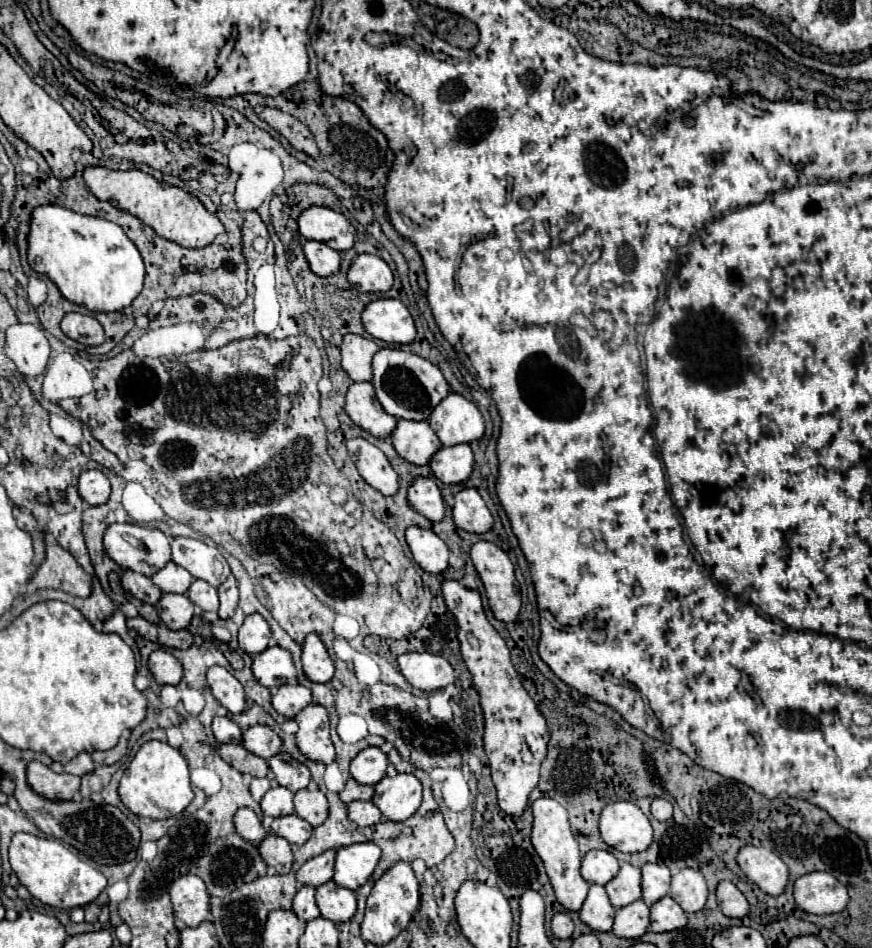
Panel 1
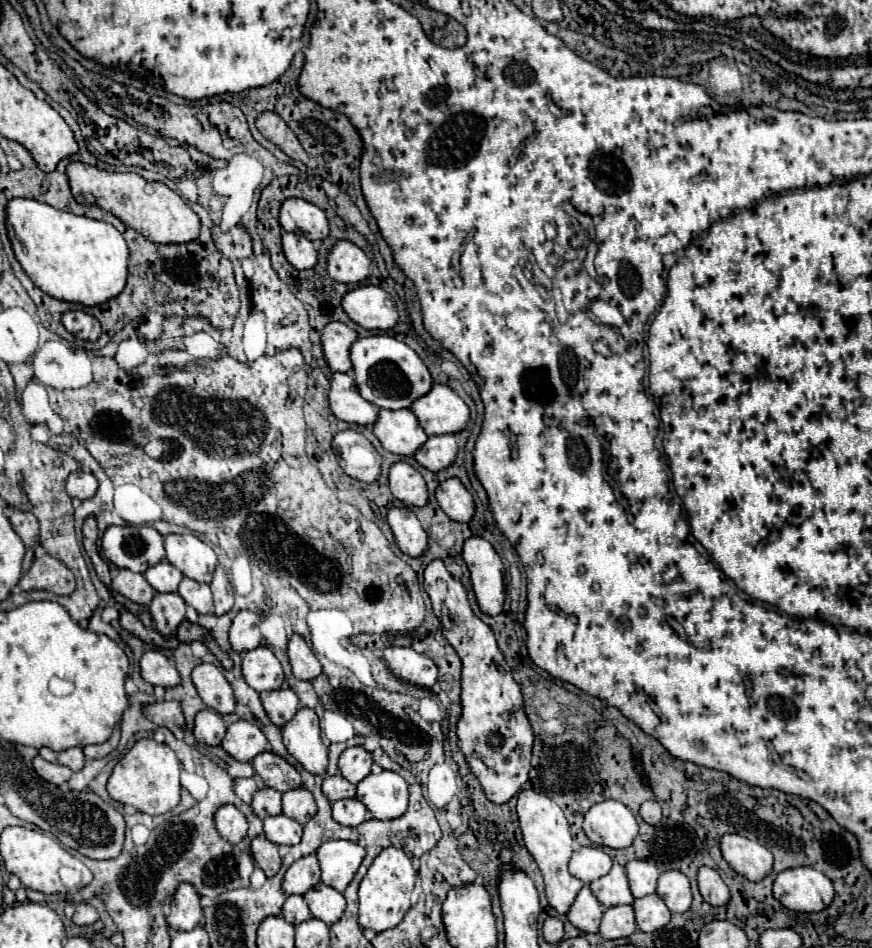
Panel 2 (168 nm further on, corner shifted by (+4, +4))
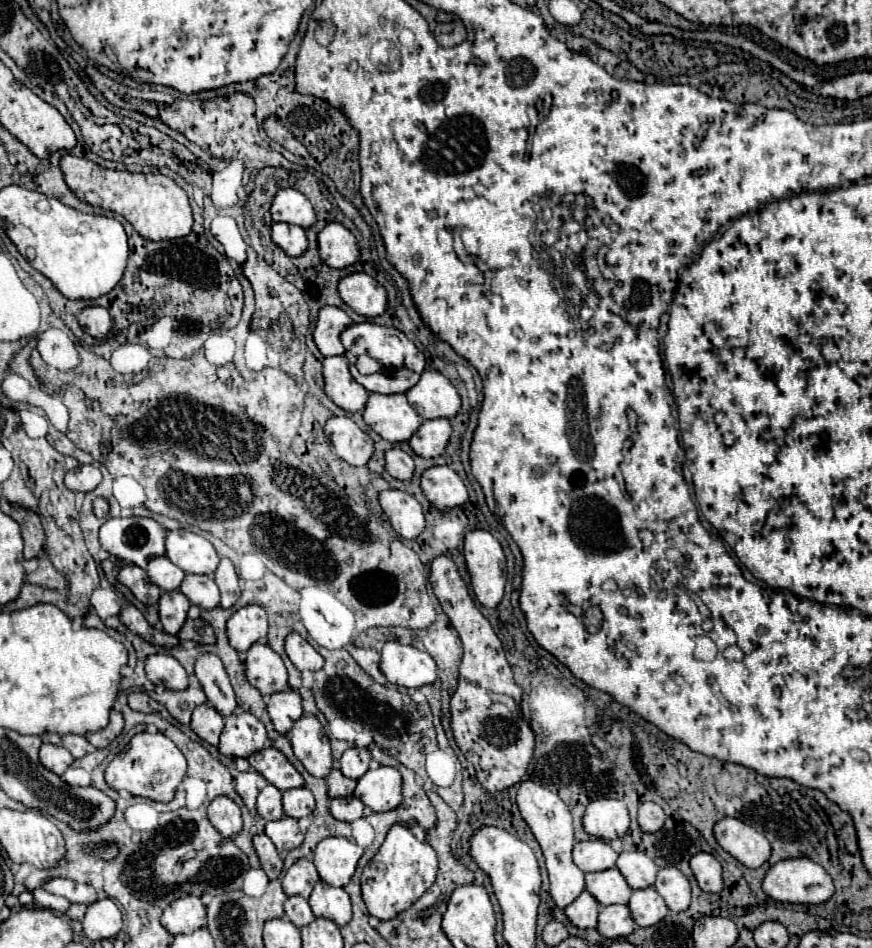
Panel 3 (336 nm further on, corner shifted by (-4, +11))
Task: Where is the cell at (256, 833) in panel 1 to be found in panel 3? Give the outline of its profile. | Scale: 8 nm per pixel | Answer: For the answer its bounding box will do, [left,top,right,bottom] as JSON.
[207,796,243,838]

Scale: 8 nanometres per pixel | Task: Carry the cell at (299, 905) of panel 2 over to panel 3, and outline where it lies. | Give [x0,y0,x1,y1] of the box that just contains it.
[285,896,315,928]

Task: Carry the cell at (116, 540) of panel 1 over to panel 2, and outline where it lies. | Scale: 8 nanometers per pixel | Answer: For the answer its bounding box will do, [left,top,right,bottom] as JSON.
[101,525,165,573]

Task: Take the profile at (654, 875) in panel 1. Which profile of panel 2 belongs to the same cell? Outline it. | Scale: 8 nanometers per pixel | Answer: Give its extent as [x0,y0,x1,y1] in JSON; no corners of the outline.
[625,861,659,897]

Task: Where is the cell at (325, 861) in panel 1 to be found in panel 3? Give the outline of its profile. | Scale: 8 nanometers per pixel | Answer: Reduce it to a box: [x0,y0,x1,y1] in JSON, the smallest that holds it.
[281,858,319,898]

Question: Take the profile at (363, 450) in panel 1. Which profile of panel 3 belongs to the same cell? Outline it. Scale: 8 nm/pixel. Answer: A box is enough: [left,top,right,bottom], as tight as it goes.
[323,416,373,466]

